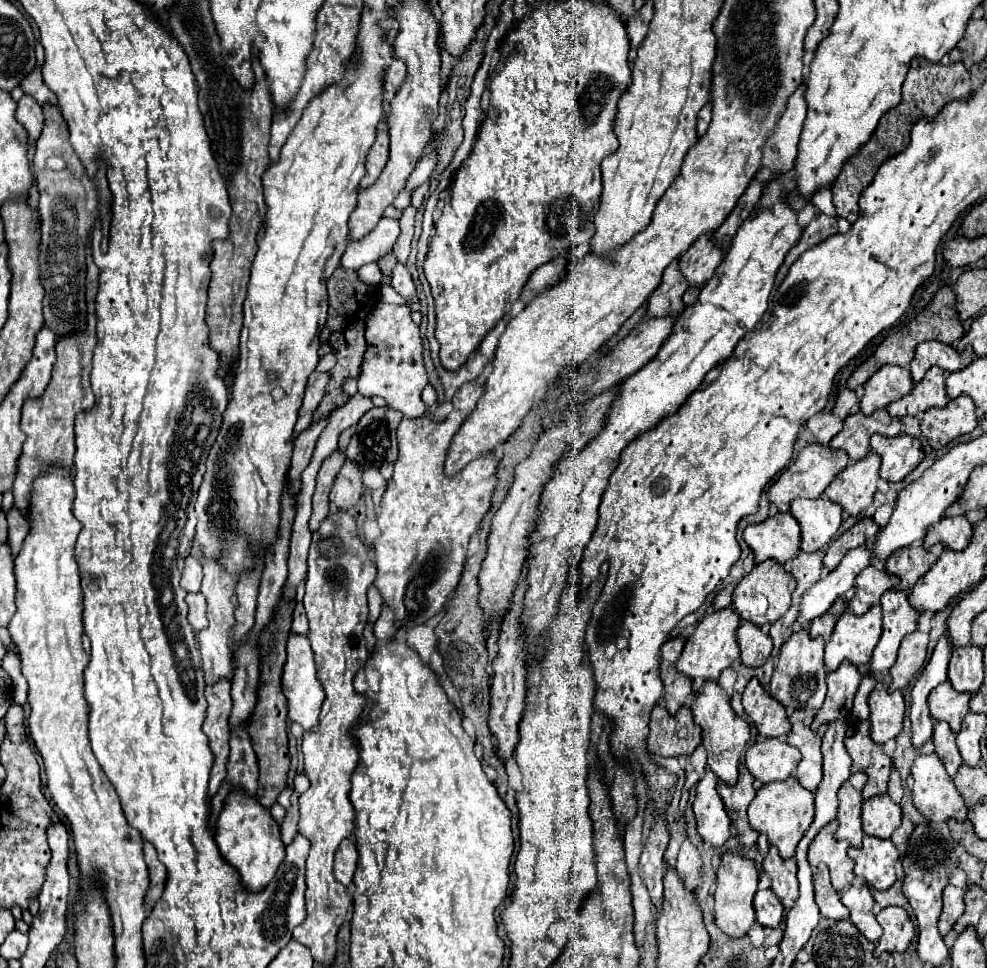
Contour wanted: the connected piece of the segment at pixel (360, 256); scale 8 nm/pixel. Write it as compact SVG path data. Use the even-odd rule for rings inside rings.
M381 217L377 227L369 235L347 243L347 249L341 259L343 267L345 269L359 269L361 265L367 263L367 259L379 259L379 255L385 255L387 251L393 249L399 233L401 233L399 219Z

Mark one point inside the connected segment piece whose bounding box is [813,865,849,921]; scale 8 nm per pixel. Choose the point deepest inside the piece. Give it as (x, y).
(830, 906)

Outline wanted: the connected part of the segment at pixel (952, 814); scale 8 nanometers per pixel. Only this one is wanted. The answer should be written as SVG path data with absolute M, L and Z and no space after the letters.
M935 753L931 755L919 755L911 767L911 799L913 805L925 815L927 821L949 821L949 819L957 819L957 821L965 821L967 819L967 811L965 811L965 803L961 799L961 795L957 793L957 789L953 787L953 779L947 775L941 759L937 759Z

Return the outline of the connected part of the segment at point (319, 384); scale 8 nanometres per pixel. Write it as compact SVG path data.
M311 373L309 375L309 383L305 387L305 397L303 397L303 405L299 409L299 419L293 431L293 437L297 437L301 431L305 431L311 425L313 419L313 411L319 407L323 395L325 395L325 383L329 381L327 373Z

